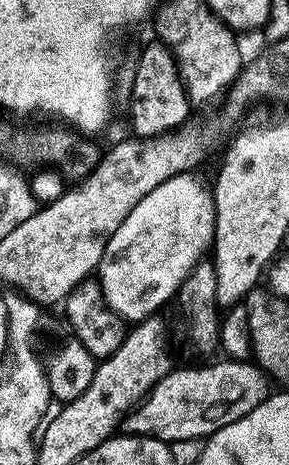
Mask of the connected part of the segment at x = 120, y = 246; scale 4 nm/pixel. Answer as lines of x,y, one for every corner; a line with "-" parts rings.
189,172
187,174
179,174
178,176
171,177
170,180
164,181
154,188
153,192
148,193
135,205
131,210
126,220
119,226
114,236
108,238
107,246
103,252
103,258
96,269
96,276
100,284
100,290
103,292
104,302
111,308
113,312
118,314
125,321
132,324
141,323
142,321
154,316
154,312
162,307
171,297
172,299
179,293
181,284
188,278
188,274
192,271
193,267
197,265
203,254
213,245
215,241
216,232
216,207
215,197
212,195
211,187
200,178
198,174

